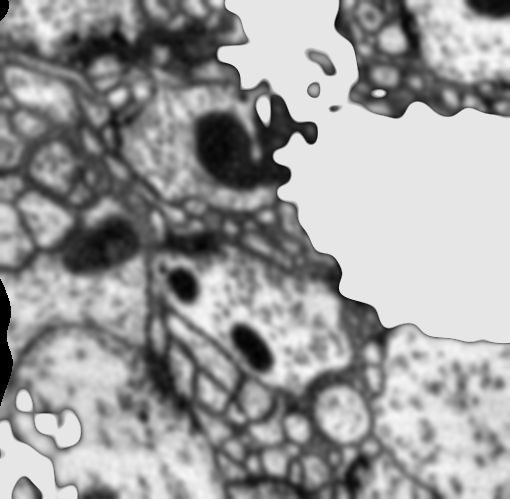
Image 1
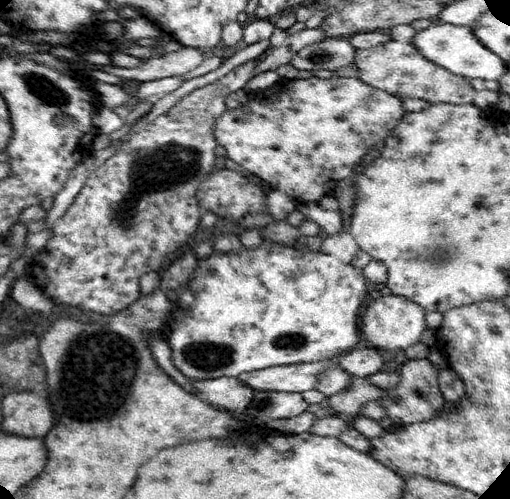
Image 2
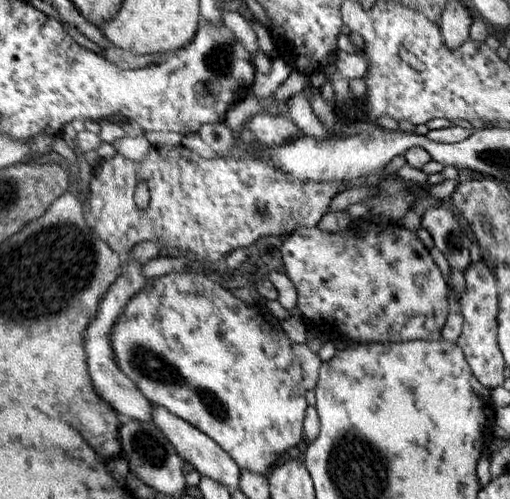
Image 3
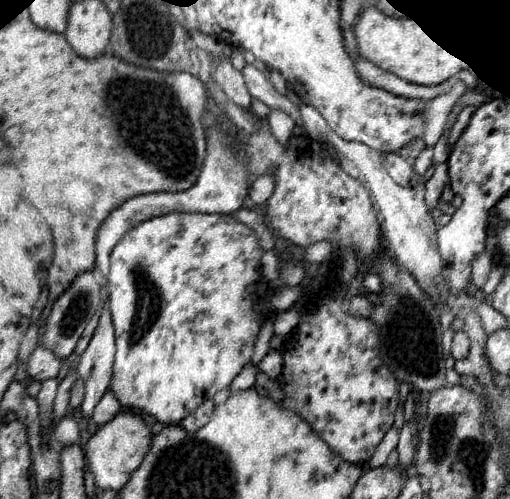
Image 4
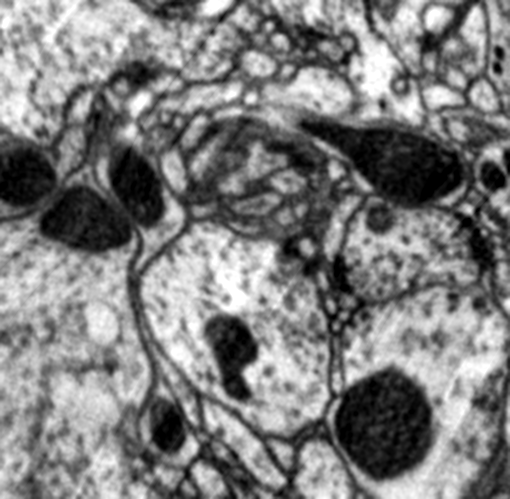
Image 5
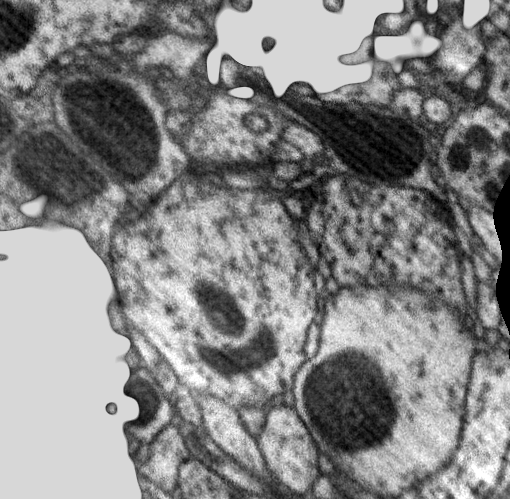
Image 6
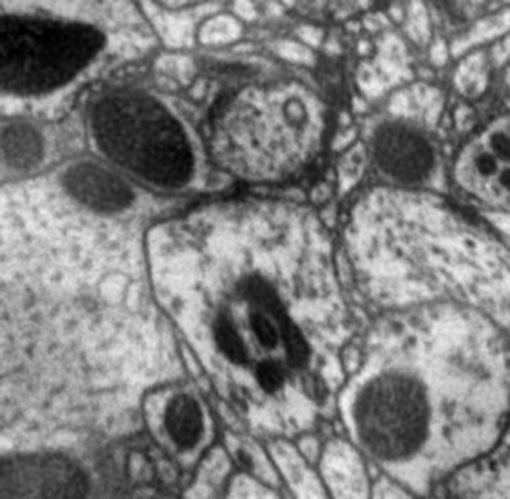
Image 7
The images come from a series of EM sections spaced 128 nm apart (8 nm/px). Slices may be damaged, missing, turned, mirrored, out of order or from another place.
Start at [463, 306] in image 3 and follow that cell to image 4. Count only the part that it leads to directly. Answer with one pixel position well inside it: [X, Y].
[376, 492]

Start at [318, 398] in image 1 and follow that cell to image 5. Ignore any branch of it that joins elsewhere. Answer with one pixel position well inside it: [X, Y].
[321, 477]

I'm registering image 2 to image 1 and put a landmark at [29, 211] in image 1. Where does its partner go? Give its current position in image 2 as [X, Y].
[27, 412]

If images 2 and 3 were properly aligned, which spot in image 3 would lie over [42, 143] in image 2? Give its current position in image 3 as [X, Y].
[171, 86]

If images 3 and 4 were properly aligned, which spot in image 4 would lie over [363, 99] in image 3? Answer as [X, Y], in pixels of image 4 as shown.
[474, 247]

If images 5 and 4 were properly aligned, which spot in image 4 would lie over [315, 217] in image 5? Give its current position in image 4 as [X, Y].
[318, 295]

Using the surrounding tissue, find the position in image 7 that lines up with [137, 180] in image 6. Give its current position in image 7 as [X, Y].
[176, 194]

